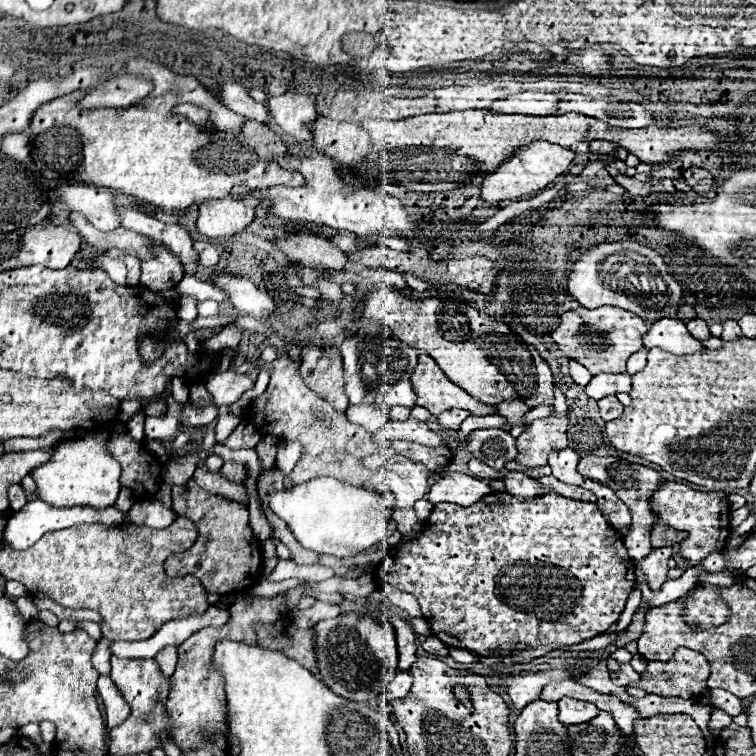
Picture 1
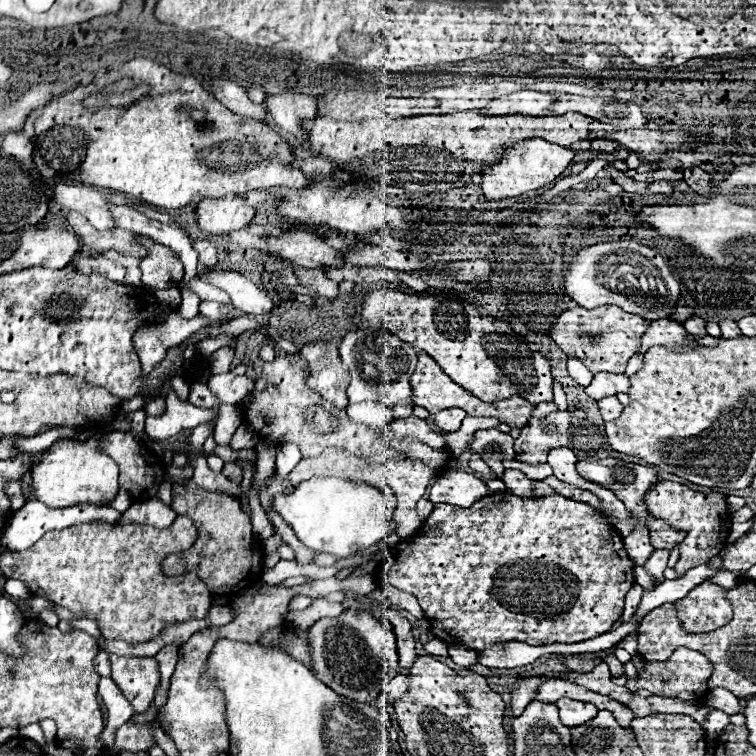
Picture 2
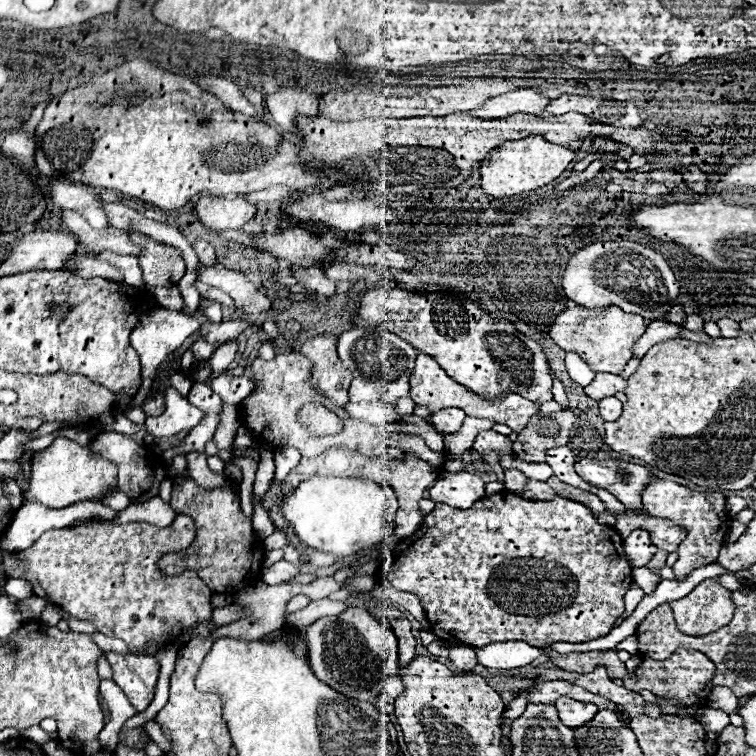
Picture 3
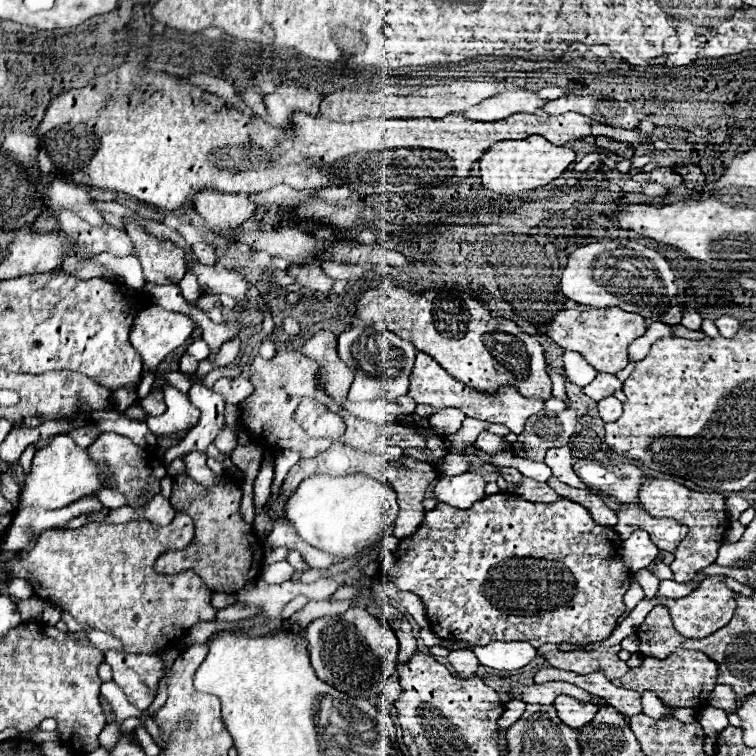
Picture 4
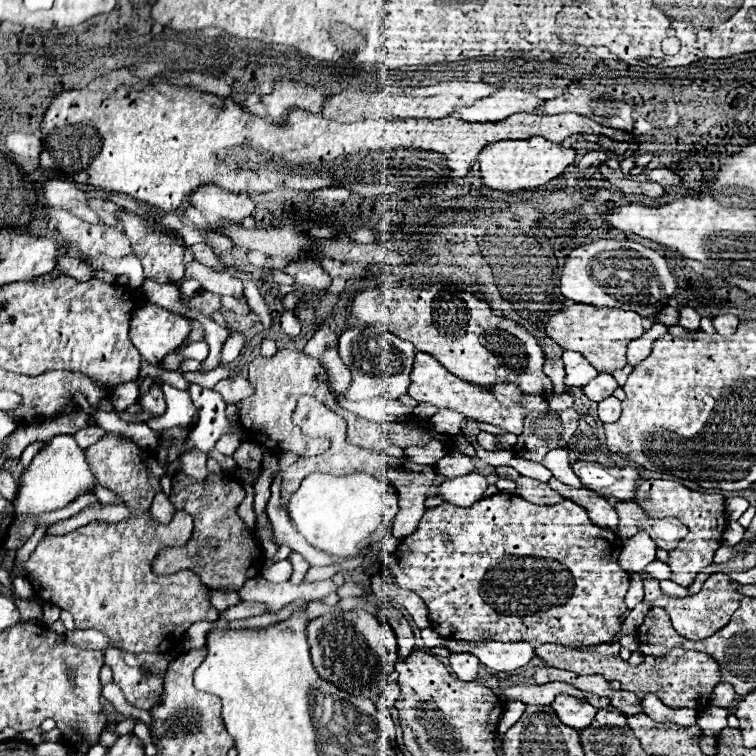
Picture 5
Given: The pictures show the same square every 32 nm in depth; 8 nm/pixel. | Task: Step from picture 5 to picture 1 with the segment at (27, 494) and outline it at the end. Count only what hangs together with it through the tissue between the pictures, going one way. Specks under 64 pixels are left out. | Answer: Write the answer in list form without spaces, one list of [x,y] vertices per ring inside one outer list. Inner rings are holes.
[[[92,432],[84,440],[60,440],[54,446],[54,456],[32,472],[38,498],[54,508],[112,506],[120,492],[120,464],[106,452],[106,438],[106,432]]]

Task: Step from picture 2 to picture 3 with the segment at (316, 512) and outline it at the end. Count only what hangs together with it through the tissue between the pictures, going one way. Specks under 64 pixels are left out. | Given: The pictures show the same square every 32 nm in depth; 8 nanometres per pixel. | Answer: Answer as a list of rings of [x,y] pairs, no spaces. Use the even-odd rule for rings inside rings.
[[[312,476],[304,480],[280,506],[284,518],[294,526],[294,532],[304,544],[338,558],[354,556],[362,548],[370,548],[391,535],[394,530],[391,523],[398,510],[396,496],[390,488],[382,488],[382,484],[374,484],[372,480],[334,476]]]

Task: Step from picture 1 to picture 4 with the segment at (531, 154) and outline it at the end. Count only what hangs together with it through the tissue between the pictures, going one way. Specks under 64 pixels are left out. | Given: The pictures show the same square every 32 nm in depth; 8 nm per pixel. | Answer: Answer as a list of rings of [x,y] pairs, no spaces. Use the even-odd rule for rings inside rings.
[[[530,136],[526,140],[502,140],[488,148],[480,158],[480,178],[484,188],[500,192],[500,194],[516,194],[524,190],[540,188],[554,178],[560,178],[560,174],[568,168],[568,164],[574,162],[574,150],[550,144],[542,136]]]

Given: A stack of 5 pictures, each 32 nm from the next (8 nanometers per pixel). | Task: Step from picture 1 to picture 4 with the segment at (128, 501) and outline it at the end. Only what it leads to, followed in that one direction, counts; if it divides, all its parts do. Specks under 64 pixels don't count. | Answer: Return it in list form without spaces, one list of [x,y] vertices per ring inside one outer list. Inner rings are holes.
[[[100,488],[96,496],[98,496],[98,500],[100,500],[106,508],[120,508],[120,506],[126,504],[126,498],[124,498],[122,494],[110,490],[110,488]]]

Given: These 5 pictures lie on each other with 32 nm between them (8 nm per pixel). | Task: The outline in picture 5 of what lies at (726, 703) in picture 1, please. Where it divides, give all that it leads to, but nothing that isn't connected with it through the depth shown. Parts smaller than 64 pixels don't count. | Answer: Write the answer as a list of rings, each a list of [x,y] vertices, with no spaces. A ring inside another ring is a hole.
[[[720,682],[716,686],[716,690],[712,692],[712,702],[710,704],[720,706],[720,708],[732,708],[734,706],[734,700],[736,700],[734,688],[728,682]]]

